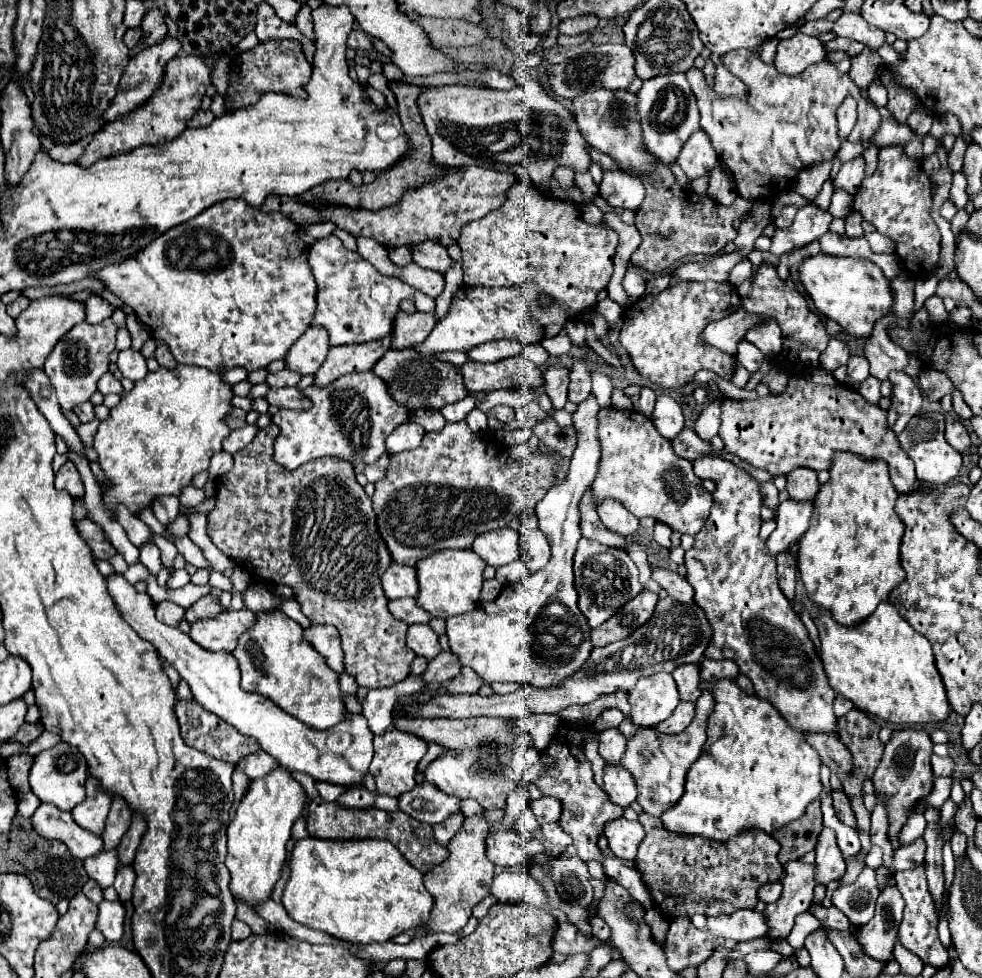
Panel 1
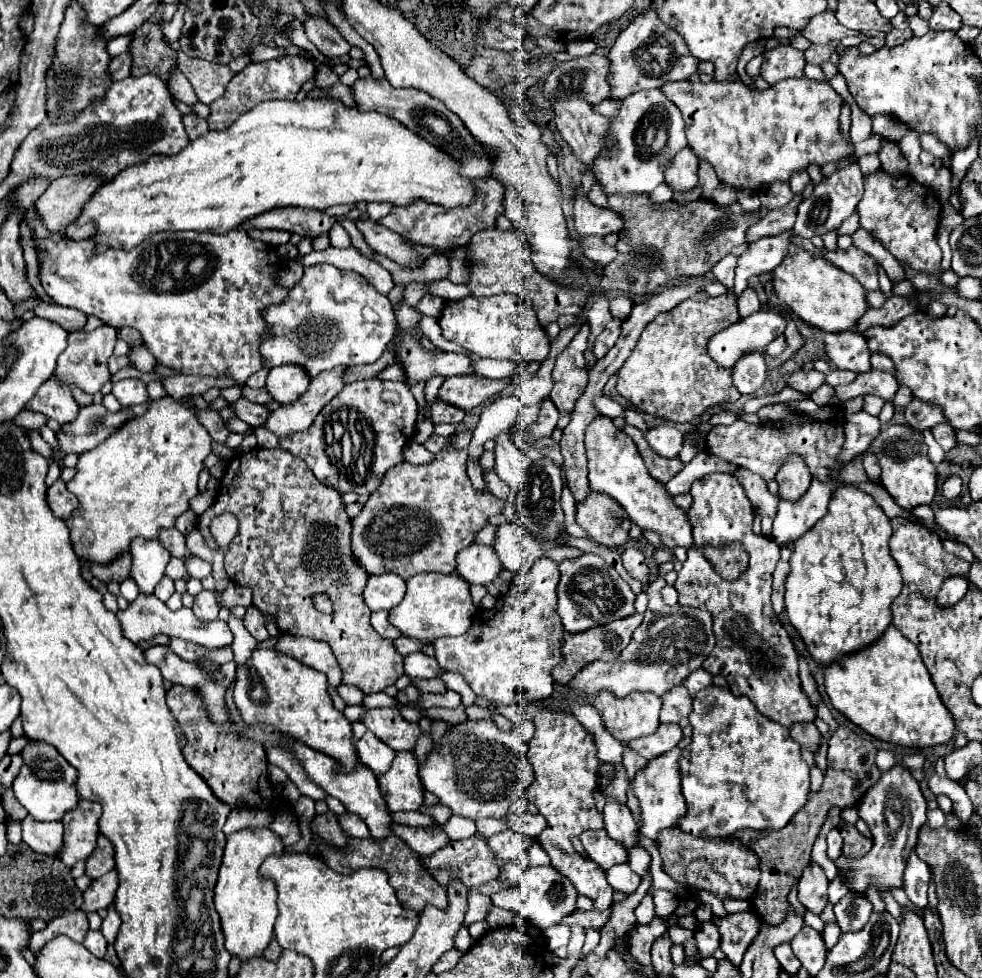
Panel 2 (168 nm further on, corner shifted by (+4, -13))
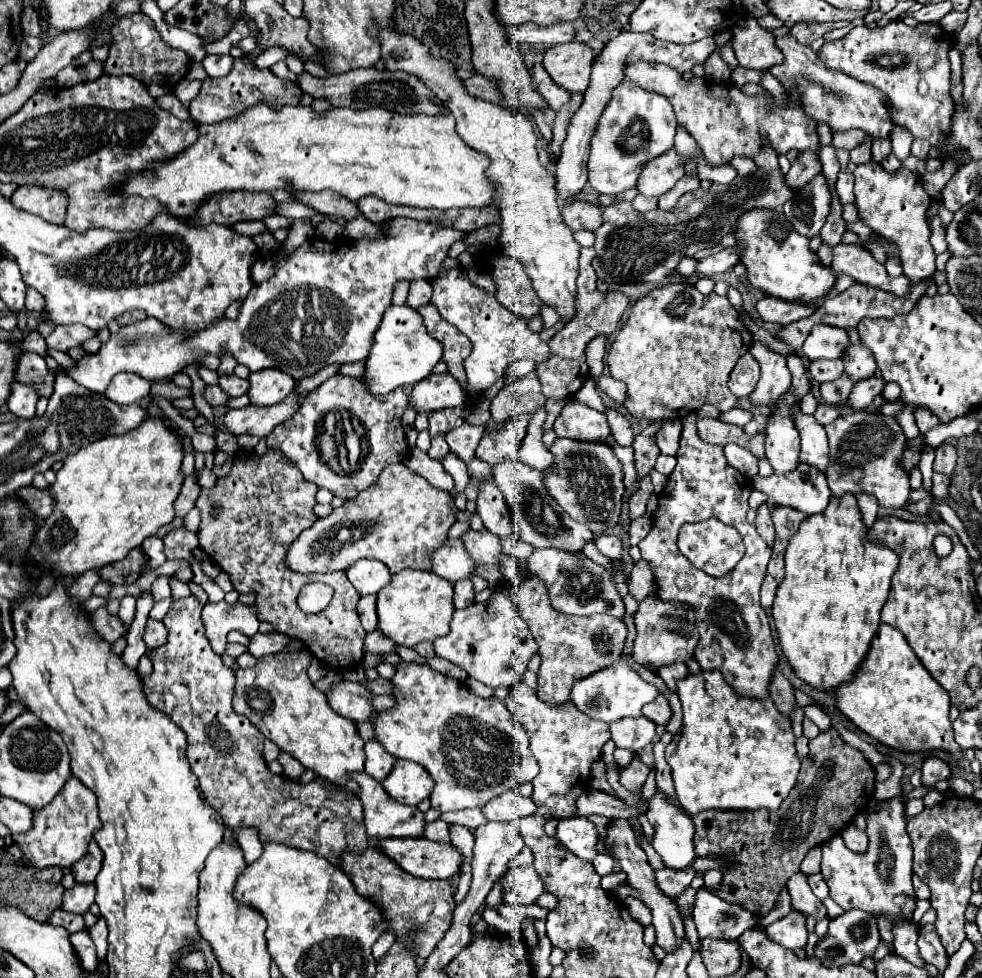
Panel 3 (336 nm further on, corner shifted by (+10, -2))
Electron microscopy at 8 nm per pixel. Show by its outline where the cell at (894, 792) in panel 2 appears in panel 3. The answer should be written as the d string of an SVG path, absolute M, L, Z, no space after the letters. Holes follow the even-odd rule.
M904 795L878 801L878 811L864 811L866 833L870 845L866 853L854 853L845 846L840 834L834 835L822 845L822 875L830 887L830 897L844 909L862 909L874 915L886 913L892 921L898 917L910 917L914 911L912 889L912 841L906 833Z

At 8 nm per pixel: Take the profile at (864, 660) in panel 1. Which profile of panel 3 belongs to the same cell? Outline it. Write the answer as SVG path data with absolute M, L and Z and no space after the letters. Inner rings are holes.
M882 623L880 629L876 631L870 649L854 673L850 681L844 681L834 689L834 699L836 707L864 733L874 737L876 741L900 749L900 751L926 751L926 749L946 749L952 753L956 761L962 759L962 749L954 741L954 729L950 723L950 697L948 693L930 677L926 667L918 661L910 645L906 645L906 637L898 633L898 629Z

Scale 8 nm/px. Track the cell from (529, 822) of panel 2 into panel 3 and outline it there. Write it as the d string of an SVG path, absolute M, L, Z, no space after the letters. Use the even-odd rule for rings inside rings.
M512 789L502 793L494 801L488 801L488 805L484 805L482 811L488 821L510 823L510 821L520 821L526 815L532 815L536 811L536 805L532 803L532 799L526 799L516 789Z

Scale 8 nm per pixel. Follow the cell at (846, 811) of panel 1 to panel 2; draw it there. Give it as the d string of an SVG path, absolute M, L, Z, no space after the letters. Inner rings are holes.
M842 826L842 828L840 828L840 834L842 834L842 838L844 838L844 848L842 848L842 852L844 852L846 856L850 856L850 858L860 858L860 856L864 856L864 854L870 852L870 848L872 848L872 838L862 836L862 834L856 830L856 826Z

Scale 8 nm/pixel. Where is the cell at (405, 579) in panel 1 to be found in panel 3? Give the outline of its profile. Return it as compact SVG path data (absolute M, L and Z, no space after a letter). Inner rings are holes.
M362 559L356 561L348 571L346 571L350 583L356 587L356 591L360 595L370 595L370 593L378 593L382 587L386 587L392 579L390 569L386 569L386 565L382 565L380 561L374 559Z

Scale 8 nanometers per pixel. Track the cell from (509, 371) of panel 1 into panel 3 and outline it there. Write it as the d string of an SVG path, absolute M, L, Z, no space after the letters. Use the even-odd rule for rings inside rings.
M450 373L430 375L414 385L410 393L410 405L416 411L436 411L444 407L458 407L466 401L466 391L458 385L458 379Z

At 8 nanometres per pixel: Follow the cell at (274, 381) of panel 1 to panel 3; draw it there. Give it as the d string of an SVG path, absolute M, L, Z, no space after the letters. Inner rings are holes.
M224 375L224 377L220 377L218 385L220 385L230 397L240 397L240 395L248 393L248 389L250 389L250 381L248 381L248 379L240 379L240 377L236 377L236 375Z

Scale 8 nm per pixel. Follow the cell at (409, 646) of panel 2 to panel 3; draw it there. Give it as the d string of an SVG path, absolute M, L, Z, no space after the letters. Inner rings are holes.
M372 631L366 635L366 653L396 653L396 647L394 641L390 641L390 637L382 637L382 633L378 631Z

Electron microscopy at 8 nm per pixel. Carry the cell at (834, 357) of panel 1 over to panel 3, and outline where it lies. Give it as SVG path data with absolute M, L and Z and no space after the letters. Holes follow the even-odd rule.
M754 341L750 347L750 353L758 359L762 375L756 385L756 389L750 395L750 401L758 405L768 405L772 399L778 399L782 393L786 393L792 385L792 373L786 365L786 357L780 353L770 351L764 343Z

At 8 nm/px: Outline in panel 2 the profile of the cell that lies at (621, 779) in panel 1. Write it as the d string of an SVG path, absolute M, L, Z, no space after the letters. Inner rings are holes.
M608 802L606 804L606 808L604 808L604 828L606 828L608 836L612 840L620 842L628 852L634 846L640 846L636 822L634 822L626 804L620 804L620 802Z

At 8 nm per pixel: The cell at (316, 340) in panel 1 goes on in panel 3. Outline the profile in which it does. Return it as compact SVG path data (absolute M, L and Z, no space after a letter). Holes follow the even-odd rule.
M262 369L262 371L256 371L256 373L250 373L248 381L252 383L250 385L250 391L248 391L248 397L254 405L274 405L274 403L280 403L284 397L288 397L292 391L294 391L294 377L290 377L288 373L282 373L280 369Z

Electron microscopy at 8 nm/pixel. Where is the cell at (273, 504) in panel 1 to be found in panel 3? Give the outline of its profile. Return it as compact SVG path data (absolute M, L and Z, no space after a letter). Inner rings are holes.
M240 449L234 455L230 473L226 477L220 477L212 489L202 489L202 493L196 501L196 507L200 509L200 515L202 515L198 539L200 539L200 547L208 553L208 557L214 563L218 563L222 571L226 571L230 575L230 581L238 593L256 593L254 607L256 607L258 621L268 621L278 631L304 641L306 647L314 653L314 657L318 657L326 667L346 669L346 667L358 665L364 657L366 631L362 631L360 617L356 611L356 605L360 601L358 591L352 587L352 583L348 581L344 571L326 573L326 575L324 573L302 575L302 573L294 573L292 569L286 569L286 549L298 539L298 535L302 531L306 531L310 525L314 525L314 519L318 519L314 513L314 507L318 503L316 491L318 491L318 485L306 481L302 477L302 473L298 473L298 469L294 469L294 463L286 461L286 457L282 457L276 449L268 449L266 455L256 455L254 451ZM214 503L218 503L222 507L220 517L212 517ZM310 581L322 581L322 583L334 587L334 597L332 597L330 605L324 611L314 613L314 615L304 613L296 603L300 587Z

